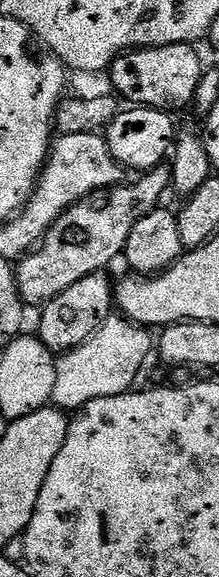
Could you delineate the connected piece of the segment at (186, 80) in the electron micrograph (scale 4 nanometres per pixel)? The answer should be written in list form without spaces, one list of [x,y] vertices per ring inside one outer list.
[[[180,43],[127,51],[109,68],[107,78],[113,82],[112,90],[122,100],[125,98],[126,104],[178,113],[177,111],[183,110],[184,107],[188,108],[192,104],[195,93],[199,89],[203,66],[201,67],[201,59],[197,56],[197,49],[194,44]]]

